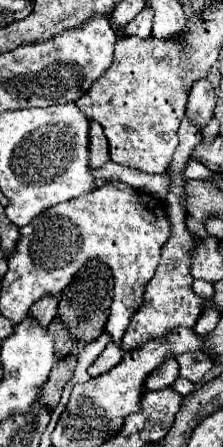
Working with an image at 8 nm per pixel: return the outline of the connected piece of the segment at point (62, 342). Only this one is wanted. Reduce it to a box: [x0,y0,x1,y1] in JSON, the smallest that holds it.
[48,318,74,360]

